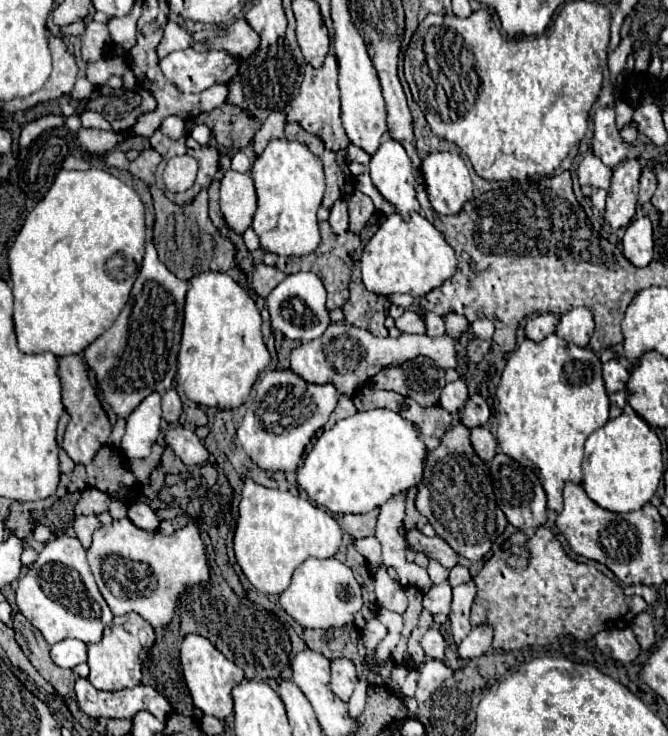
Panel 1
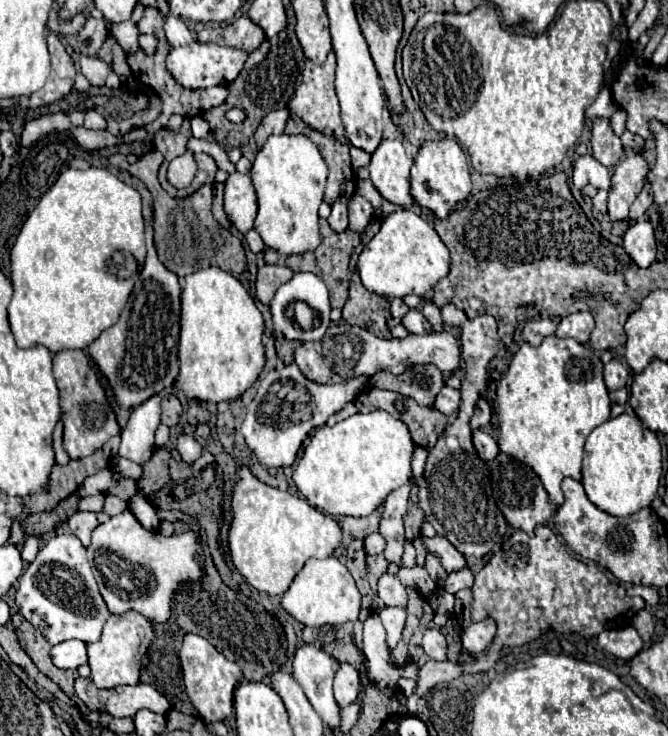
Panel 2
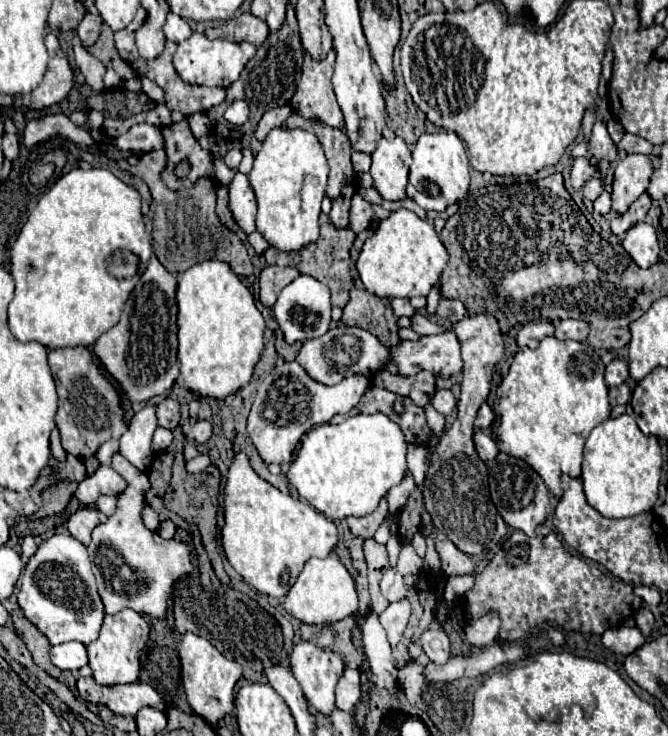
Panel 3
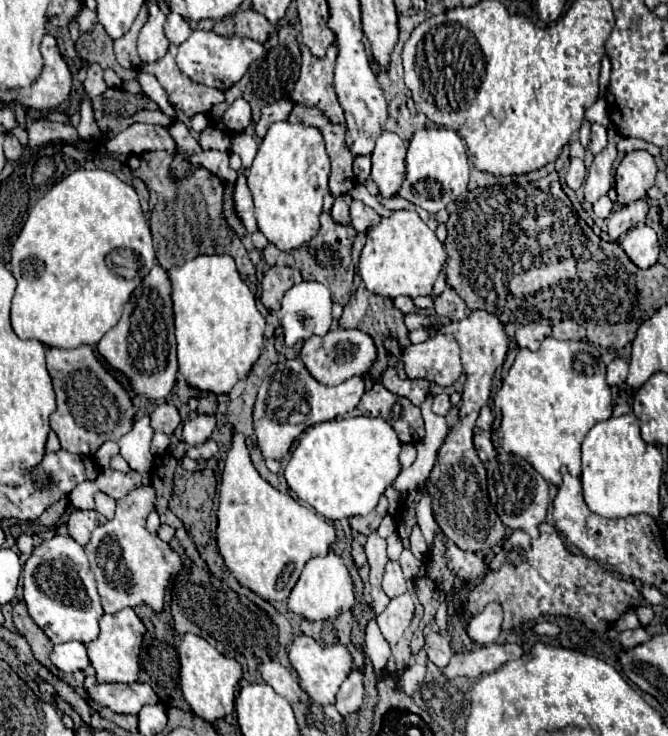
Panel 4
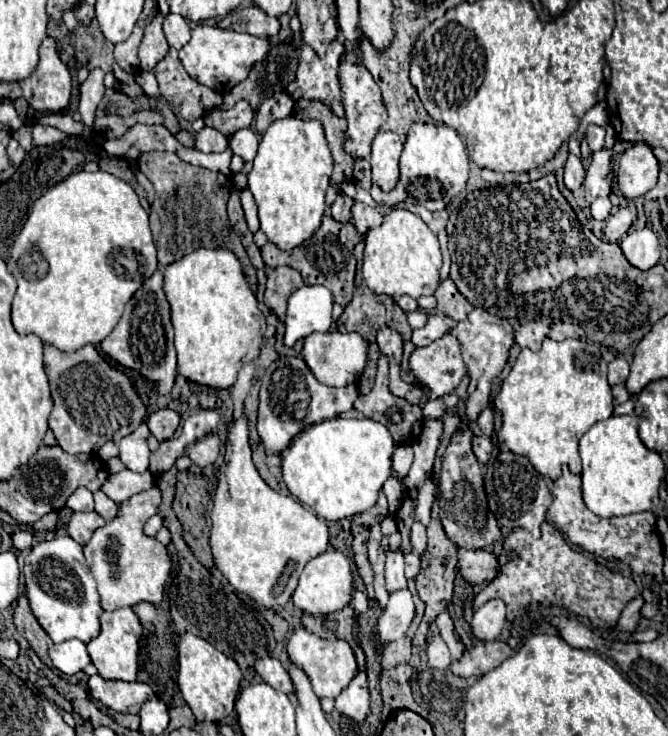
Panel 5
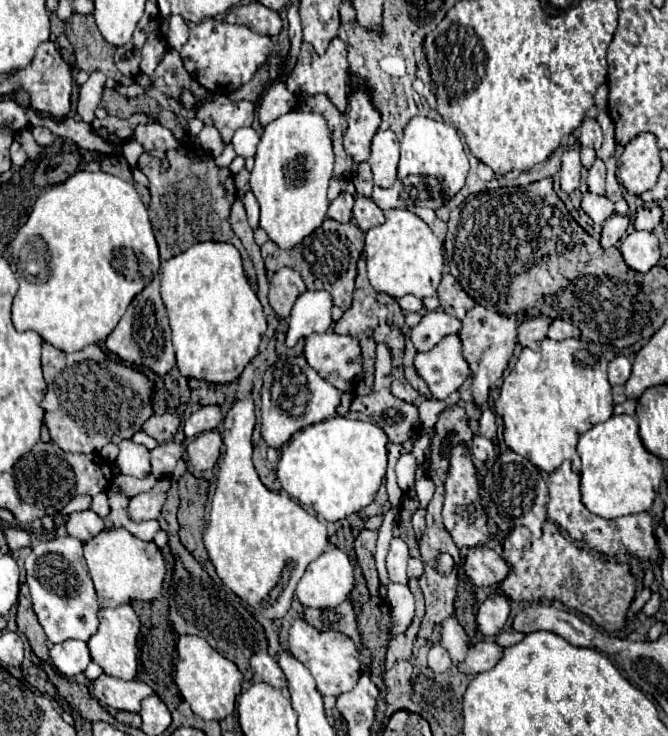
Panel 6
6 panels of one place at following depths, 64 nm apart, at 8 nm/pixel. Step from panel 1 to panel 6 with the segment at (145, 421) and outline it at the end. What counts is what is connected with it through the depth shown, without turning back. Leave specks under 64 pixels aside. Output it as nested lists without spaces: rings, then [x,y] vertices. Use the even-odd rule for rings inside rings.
[[[122,440],[118,446],[120,446],[120,454],[116,464],[122,474],[138,476],[138,478],[150,474],[150,452],[146,446],[136,444],[132,440]]]

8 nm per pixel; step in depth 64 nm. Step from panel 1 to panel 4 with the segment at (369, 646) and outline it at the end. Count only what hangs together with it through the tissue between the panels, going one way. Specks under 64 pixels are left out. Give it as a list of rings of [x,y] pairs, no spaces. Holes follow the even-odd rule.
[[[374,620],[368,622],[366,626],[366,656],[372,660],[374,674],[378,680],[384,680],[388,672],[388,658],[390,658],[390,644],[384,640],[378,624]]]

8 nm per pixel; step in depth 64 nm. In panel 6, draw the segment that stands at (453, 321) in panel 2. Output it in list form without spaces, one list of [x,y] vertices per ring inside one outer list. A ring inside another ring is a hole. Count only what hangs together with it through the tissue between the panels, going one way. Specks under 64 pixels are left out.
[[[444,274],[442,282],[438,286],[438,300],[440,300],[440,308],[458,320],[462,320],[466,316],[466,312],[476,304],[462,290],[462,286],[458,284],[458,280],[452,274]]]

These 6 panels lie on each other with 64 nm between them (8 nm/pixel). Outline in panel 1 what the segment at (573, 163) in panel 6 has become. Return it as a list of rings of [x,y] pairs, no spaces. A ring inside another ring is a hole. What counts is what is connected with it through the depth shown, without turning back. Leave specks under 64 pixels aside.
[[[588,154],[578,166],[580,184],[588,184],[592,188],[608,190],[612,178],[612,170],[602,164],[602,160],[594,154]]]

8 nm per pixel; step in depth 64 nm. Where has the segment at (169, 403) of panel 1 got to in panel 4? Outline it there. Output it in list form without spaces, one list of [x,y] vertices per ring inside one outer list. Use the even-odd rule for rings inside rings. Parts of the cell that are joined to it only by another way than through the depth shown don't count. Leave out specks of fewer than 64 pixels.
[[[162,402],[156,406],[156,410],[150,414],[152,418],[152,428],[156,432],[166,432],[166,434],[172,434],[176,430],[176,426],[180,424],[180,414],[178,414],[178,408],[174,404],[168,404],[168,402]]]

